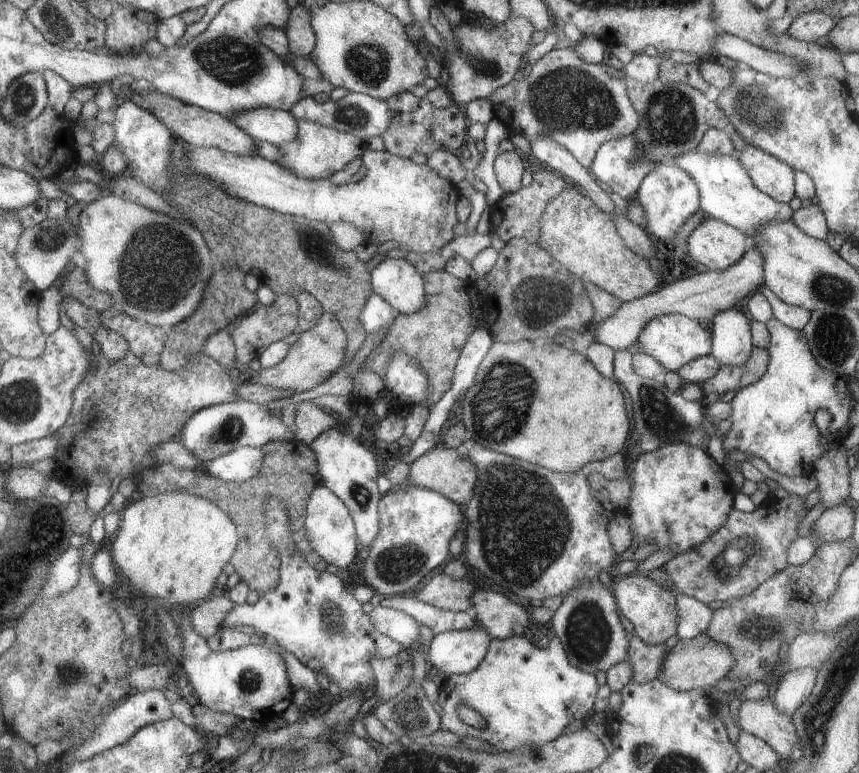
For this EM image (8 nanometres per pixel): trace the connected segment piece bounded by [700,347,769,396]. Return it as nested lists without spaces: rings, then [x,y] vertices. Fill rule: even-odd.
[[[754,348],[752,358],[742,366],[724,366],[718,368],[716,376],[700,386],[703,394],[725,395],[728,392],[743,390],[762,378],[768,368],[769,353],[767,349]]]

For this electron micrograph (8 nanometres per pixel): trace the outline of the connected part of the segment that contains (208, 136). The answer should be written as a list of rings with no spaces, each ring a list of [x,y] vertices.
[[[151,90],[145,95],[132,96],[131,100],[140,104],[142,108],[146,108],[148,112],[154,112],[156,116],[160,117],[173,130],[174,136],[178,136],[178,139],[186,146],[202,148],[217,147],[222,152],[232,152],[232,154],[240,154],[240,156],[258,155],[260,143],[246,134],[242,128],[236,126],[232,120],[220,116],[220,114],[204,110],[198,106],[184,104],[184,102],[180,102],[176,98],[170,98],[170,96],[160,94],[160,92],[155,90]]]

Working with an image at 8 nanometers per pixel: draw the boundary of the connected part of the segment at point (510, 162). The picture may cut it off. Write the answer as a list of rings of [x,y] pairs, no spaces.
[[[504,151],[494,160],[497,182],[505,194],[512,194],[523,187],[521,181],[525,171],[524,165],[520,154],[515,151]]]

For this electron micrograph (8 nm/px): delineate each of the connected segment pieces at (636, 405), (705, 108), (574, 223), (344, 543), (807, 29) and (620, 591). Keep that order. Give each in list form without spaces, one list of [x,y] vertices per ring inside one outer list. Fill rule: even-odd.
[[[615,350],[613,379],[618,380],[630,394],[631,414],[634,420],[634,432],[640,436],[640,452],[652,452],[668,441],[684,442],[689,446],[702,447],[708,430],[713,422],[704,416],[702,404],[685,400],[679,391],[670,391],[664,384],[654,379],[645,379],[634,372],[633,355],[627,350]]]
[[[630,80],[628,84],[629,99],[637,110],[638,116],[641,116],[641,123],[638,124],[637,132],[634,132],[634,134],[636,134],[638,144],[644,150],[644,156],[648,160],[652,160],[652,162],[667,162],[671,158],[680,156],[680,154],[688,154],[688,152],[694,151],[697,149],[698,144],[701,144],[705,133],[712,128],[730,129],[731,123],[729,117],[725,114],[725,110],[716,102],[708,100],[703,92],[692,88],[692,86],[672,81],[663,84],[660,80],[654,80],[654,82],[647,84]]]
[[[572,184],[562,190],[554,200],[550,200],[541,219],[538,246],[565,268],[570,268],[570,272],[583,283],[592,282],[623,303],[650,295],[660,282],[658,276],[650,270],[646,259],[632,252],[618,236],[611,215],[602,212]]]
[[[321,483],[310,494],[304,520],[310,545],[328,564],[344,569],[357,561],[358,538],[352,516],[344,502]]]
[[[812,10],[794,19],[787,32],[803,42],[816,42],[822,36],[830,34],[837,22],[838,18],[832,14]]]
[[[632,573],[622,577],[614,577],[611,590],[619,611],[624,618],[632,624],[634,632],[640,640],[647,644],[665,644],[668,638],[676,635],[676,618],[678,618],[678,608],[676,608],[676,598],[672,592],[666,588],[660,588],[658,583],[650,575]]]

